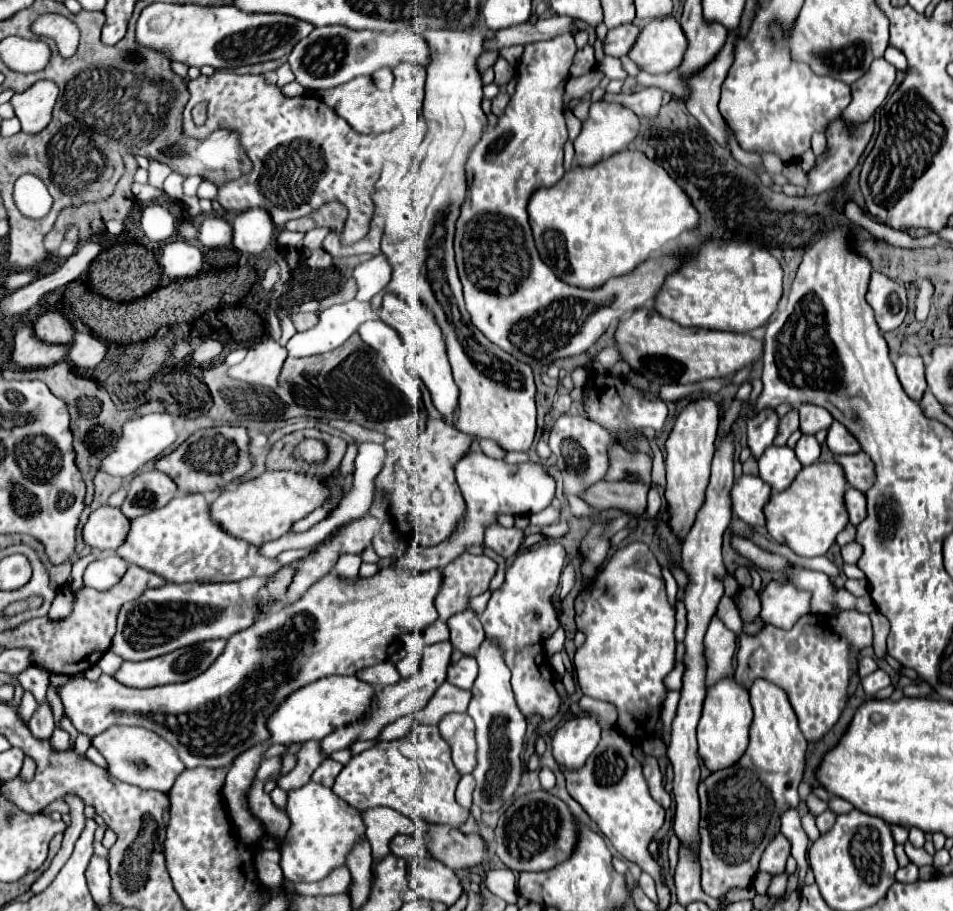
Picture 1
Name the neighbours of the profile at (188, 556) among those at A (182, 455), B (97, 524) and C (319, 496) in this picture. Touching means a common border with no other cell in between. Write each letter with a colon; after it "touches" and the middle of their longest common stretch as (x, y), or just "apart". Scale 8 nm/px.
A: touches (192, 492)
B: touches (124, 537)
C: touches (225, 530)

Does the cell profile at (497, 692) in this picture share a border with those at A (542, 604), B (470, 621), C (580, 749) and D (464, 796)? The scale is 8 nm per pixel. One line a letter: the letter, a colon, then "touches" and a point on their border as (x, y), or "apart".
A: touches (510, 674)
B: touches (479, 646)
C: apart
D: touches (474, 787)

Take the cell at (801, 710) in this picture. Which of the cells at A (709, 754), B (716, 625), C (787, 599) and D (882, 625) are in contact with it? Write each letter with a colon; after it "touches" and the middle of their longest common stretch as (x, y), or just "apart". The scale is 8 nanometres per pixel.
A: touches (740, 683)
B: touches (733, 661)
C: touches (782, 627)
D: touches (872, 629)

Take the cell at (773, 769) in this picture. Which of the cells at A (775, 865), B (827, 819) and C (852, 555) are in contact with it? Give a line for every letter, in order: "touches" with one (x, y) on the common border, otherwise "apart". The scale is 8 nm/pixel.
A: touches (763, 851)
B: apart
C: apart

